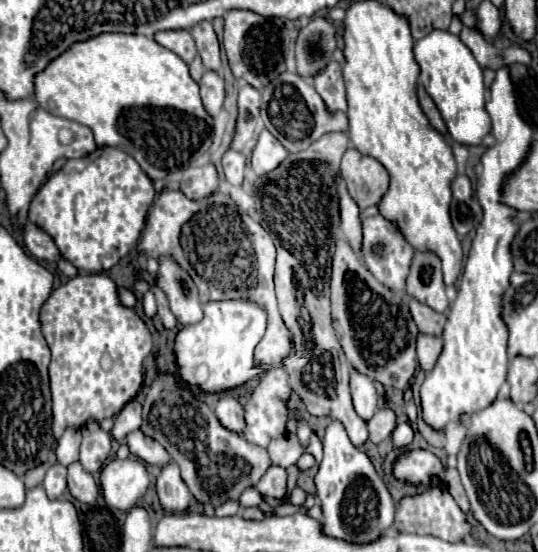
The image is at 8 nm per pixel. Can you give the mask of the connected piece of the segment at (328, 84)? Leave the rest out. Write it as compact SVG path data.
M330 62L320 74L312 80L316 92L326 102L328 110L346 110L346 92L344 92L344 80L342 80L342 66L338 62Z

